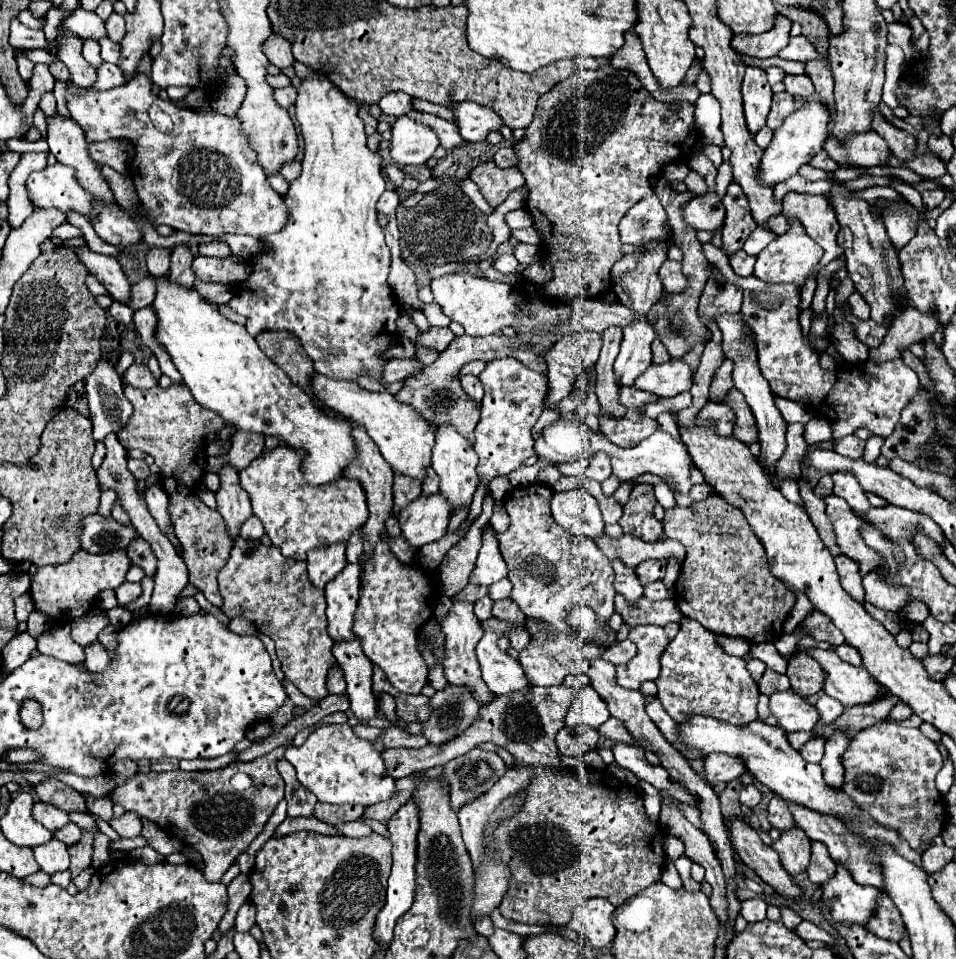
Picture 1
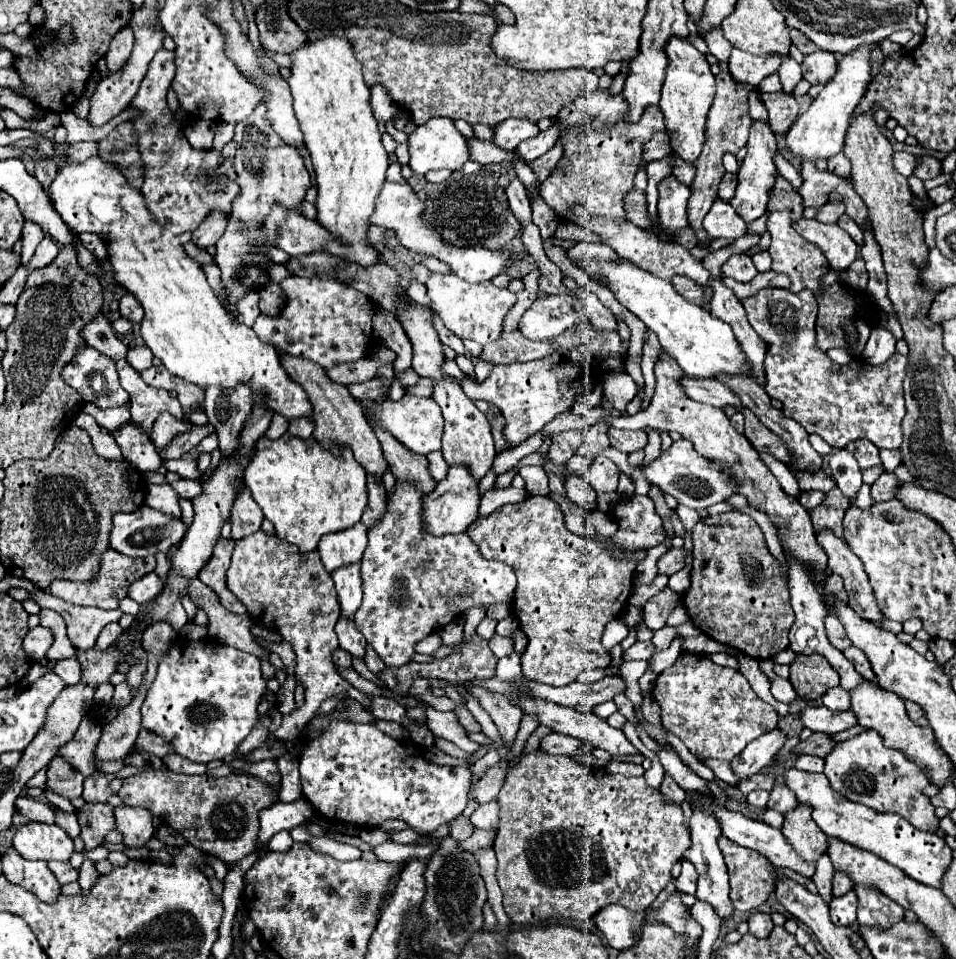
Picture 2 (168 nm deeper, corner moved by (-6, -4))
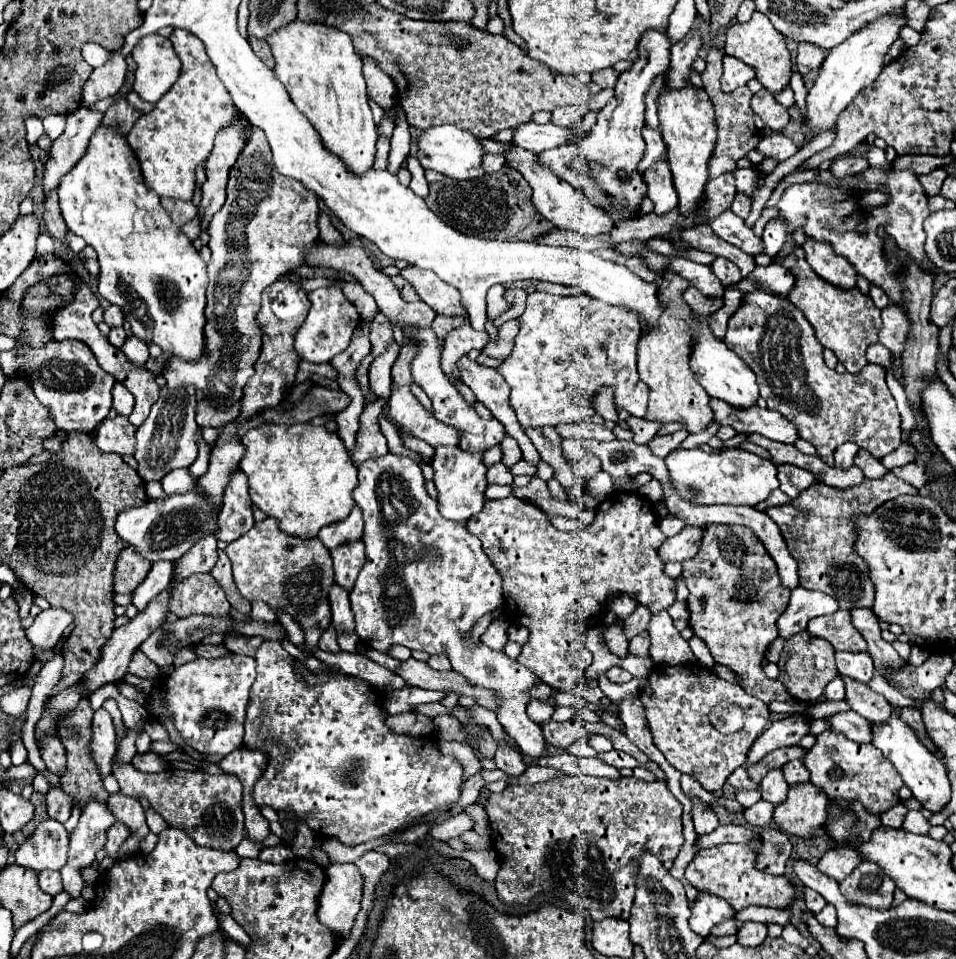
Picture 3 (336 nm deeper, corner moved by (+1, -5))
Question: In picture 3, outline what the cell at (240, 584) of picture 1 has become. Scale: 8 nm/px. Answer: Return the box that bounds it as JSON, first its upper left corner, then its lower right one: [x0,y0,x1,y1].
[225,516,335,654]

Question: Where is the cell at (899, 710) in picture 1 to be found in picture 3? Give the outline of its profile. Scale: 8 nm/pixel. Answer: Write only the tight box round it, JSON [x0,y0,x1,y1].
[901,708,925,734]

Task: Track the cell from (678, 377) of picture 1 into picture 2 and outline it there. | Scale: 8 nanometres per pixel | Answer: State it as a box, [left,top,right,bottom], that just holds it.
[682,375,742,411]

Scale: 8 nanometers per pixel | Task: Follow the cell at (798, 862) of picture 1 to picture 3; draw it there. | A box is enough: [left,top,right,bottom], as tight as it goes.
[773,782,827,838]

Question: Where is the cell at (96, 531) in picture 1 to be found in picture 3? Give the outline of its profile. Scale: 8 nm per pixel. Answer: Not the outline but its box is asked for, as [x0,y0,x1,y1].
[117,488,219,560]

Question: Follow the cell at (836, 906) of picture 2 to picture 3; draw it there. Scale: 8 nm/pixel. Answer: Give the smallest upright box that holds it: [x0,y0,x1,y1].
[817,904,837,928]

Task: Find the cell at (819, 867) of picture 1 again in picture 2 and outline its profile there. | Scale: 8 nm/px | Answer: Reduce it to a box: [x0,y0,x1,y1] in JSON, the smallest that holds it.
[812,853,834,903]

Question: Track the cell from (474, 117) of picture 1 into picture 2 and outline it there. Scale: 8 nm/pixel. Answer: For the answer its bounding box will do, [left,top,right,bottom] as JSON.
[492,119,538,149]

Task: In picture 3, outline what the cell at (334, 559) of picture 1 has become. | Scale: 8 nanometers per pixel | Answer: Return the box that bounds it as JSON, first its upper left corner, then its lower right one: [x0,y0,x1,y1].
[319,504,363,550]

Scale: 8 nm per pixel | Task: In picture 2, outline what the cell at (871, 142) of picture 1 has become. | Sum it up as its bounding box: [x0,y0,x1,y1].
[892,151,916,177]

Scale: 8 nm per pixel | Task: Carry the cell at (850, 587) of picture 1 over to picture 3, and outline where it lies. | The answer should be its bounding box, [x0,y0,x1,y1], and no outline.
[777,586,839,638]

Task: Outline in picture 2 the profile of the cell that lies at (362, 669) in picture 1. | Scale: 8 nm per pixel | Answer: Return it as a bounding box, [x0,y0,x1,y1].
[336,617,366,659]

